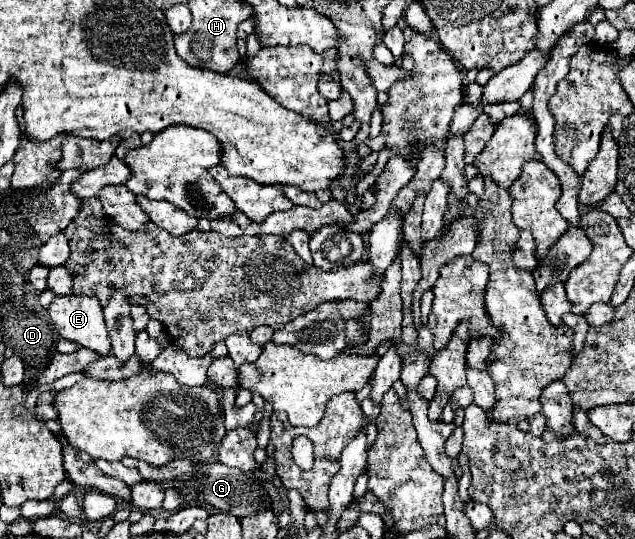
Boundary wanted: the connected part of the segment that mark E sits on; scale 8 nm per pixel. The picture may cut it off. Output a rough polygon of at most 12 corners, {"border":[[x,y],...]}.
{"border":[[57,296],[48,313],[62,338],[109,356],[97,298]]}

